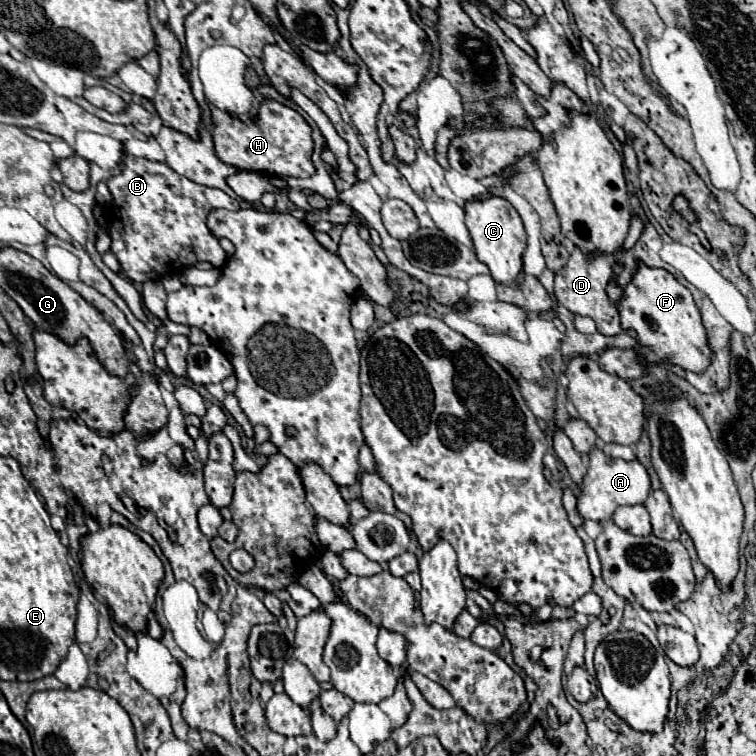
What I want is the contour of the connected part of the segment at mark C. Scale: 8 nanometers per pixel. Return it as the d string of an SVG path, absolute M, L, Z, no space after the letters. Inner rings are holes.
M485 197L465 203L465 225L471 233L477 259L489 267L491 277L497 283L513 283L523 269L523 251L527 233L517 209L503 197Z

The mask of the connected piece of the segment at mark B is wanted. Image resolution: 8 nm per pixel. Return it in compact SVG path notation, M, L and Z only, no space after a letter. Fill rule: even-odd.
M127 155L119 175L109 177L107 187L113 195L107 231L111 237L111 253L119 259L123 273L139 283L161 281L167 275L177 275L181 269L197 261L209 261L221 269L227 253L209 233L205 217L211 209L239 209L239 201L213 187L201 187L183 175L177 175L169 165Z

